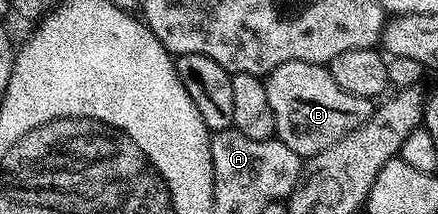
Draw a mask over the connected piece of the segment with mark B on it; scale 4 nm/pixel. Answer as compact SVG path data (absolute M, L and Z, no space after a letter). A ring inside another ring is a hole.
M294 61L282 65L267 76L266 86L270 97L270 109L274 109L275 138L281 139L294 153L311 157L322 153L328 146L358 129L373 115L373 100L354 97L346 93L329 73L327 66L318 63Z

